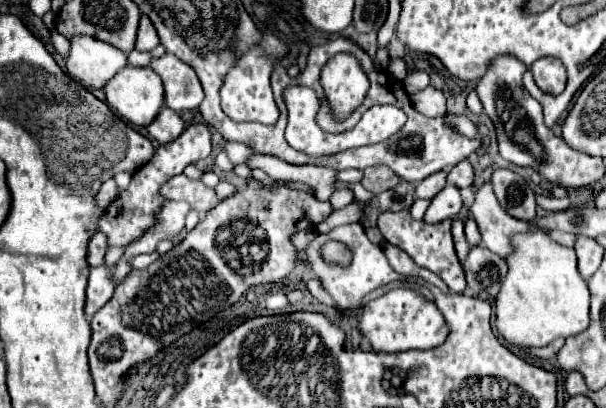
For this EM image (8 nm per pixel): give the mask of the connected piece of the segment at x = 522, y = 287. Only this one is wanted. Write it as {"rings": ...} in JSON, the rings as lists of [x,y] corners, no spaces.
{"rings":[[[532,227],[528,233],[512,237],[514,253],[508,261],[508,275],[496,297],[496,329],[512,345],[546,347],[558,337],[586,331],[590,317],[590,291],[576,267],[576,253]]]}

